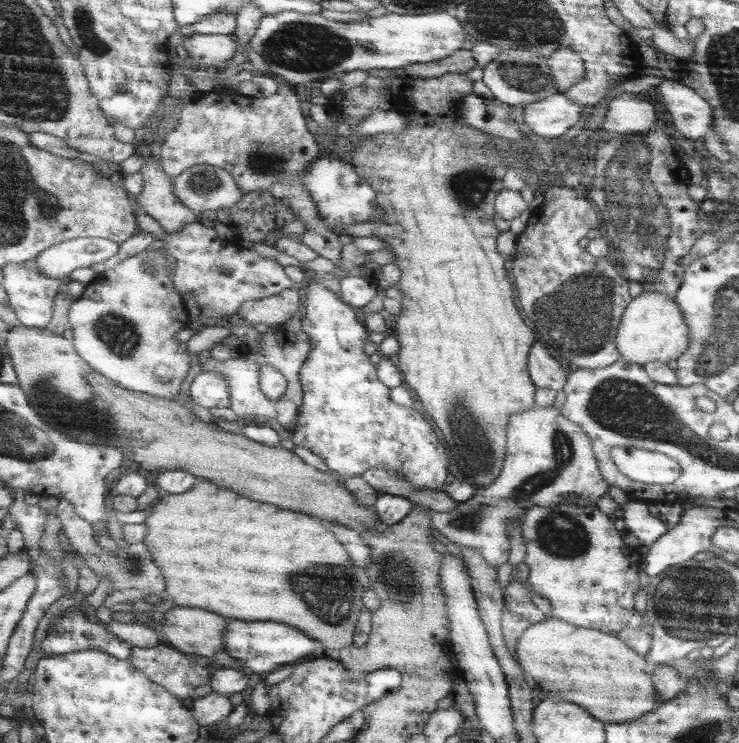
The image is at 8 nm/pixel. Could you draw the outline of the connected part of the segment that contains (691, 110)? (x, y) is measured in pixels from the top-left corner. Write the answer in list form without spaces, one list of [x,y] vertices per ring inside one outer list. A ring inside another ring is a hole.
[[[661,78],[657,86],[663,98],[663,106],[673,122],[675,134],[683,140],[697,140],[711,130],[711,106],[705,102],[695,90],[685,86],[683,82]]]

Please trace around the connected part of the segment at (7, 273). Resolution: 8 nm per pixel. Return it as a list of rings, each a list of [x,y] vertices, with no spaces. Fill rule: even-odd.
[[[7,264],[3,268],[3,290],[9,294],[9,302],[13,312],[19,318],[19,324],[25,328],[33,328],[33,330],[47,330],[51,318],[53,318],[53,300],[59,292],[59,286],[63,284],[63,280],[57,278],[47,278],[41,272],[37,272],[37,268],[27,268],[23,264]]]

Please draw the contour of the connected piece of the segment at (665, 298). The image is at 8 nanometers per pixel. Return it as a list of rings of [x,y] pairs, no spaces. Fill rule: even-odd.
[[[645,290],[629,304],[629,310],[625,310],[625,318],[621,322],[621,330],[617,336],[617,348],[627,364],[637,366],[647,366],[651,362],[667,364],[671,360],[677,362],[677,358],[685,354],[685,350],[689,348],[687,340],[689,340],[689,324],[685,324],[685,312],[677,308],[675,296]]]

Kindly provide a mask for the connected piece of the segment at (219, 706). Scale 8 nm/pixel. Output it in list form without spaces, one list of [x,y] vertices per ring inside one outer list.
[[[211,692],[209,696],[203,696],[203,698],[195,698],[195,702],[191,706],[193,718],[201,726],[217,724],[223,718],[227,718],[233,710],[235,708],[233,708],[231,700],[227,696],[223,696],[223,694],[215,694],[215,692]]]

